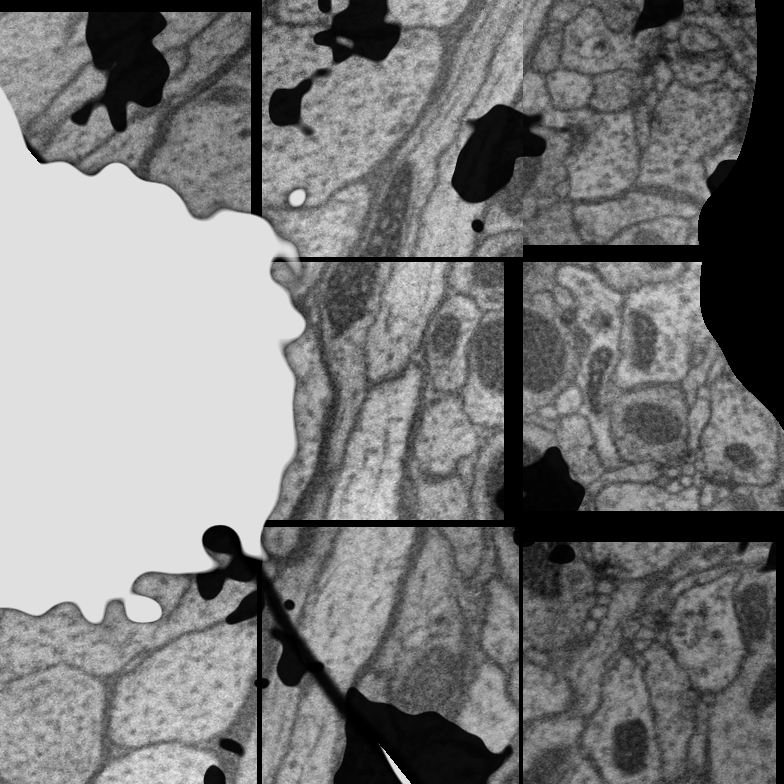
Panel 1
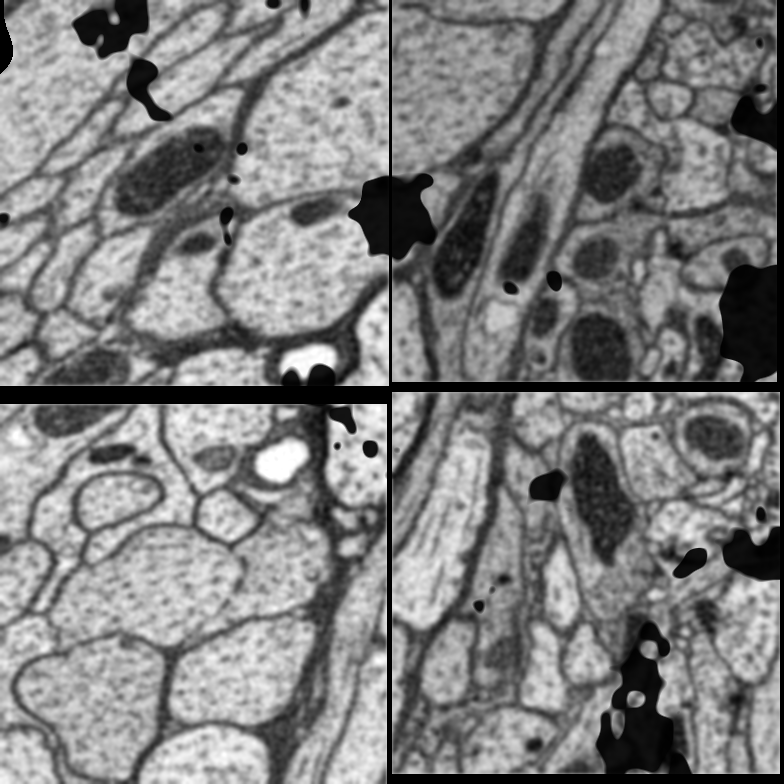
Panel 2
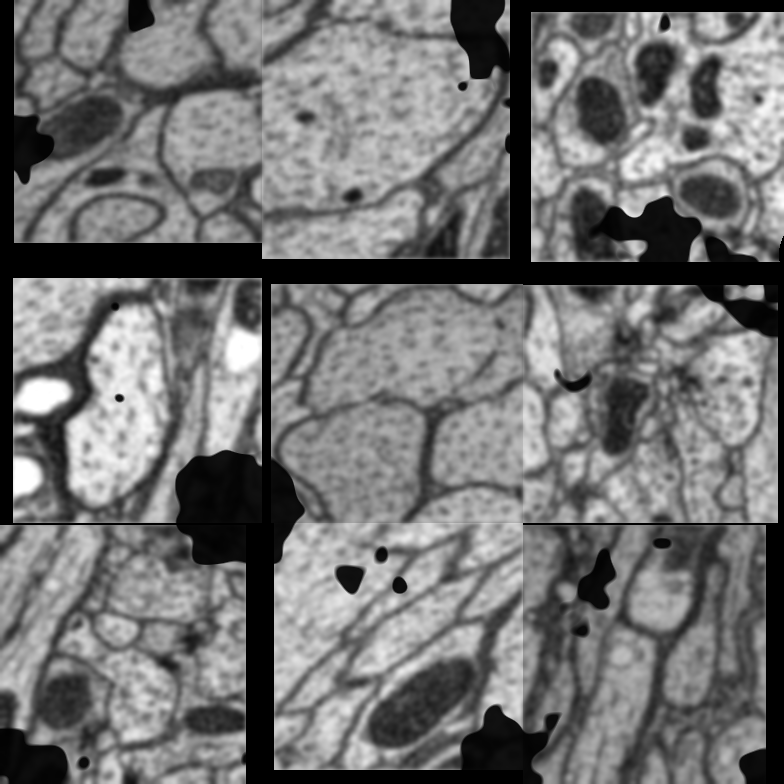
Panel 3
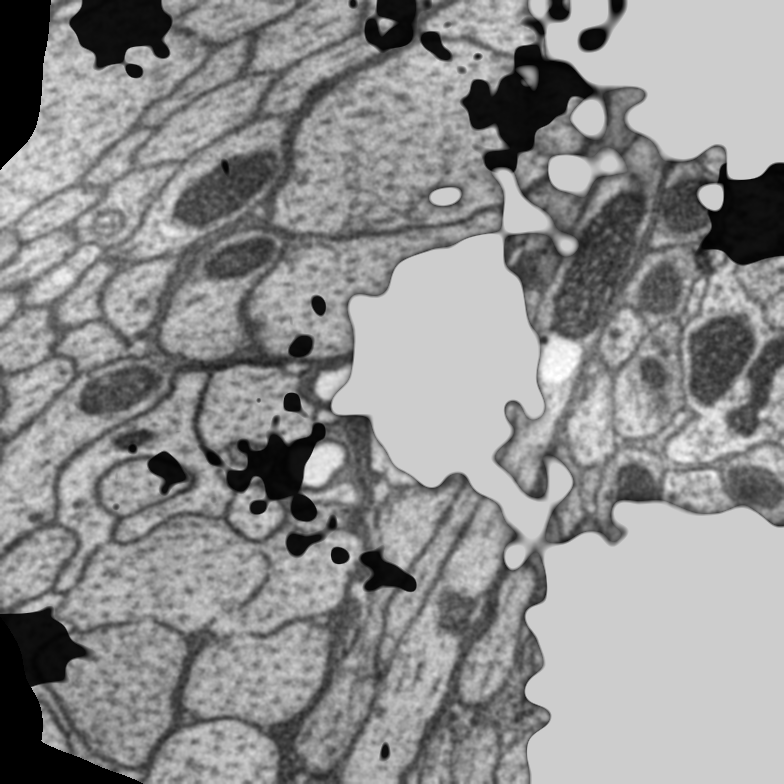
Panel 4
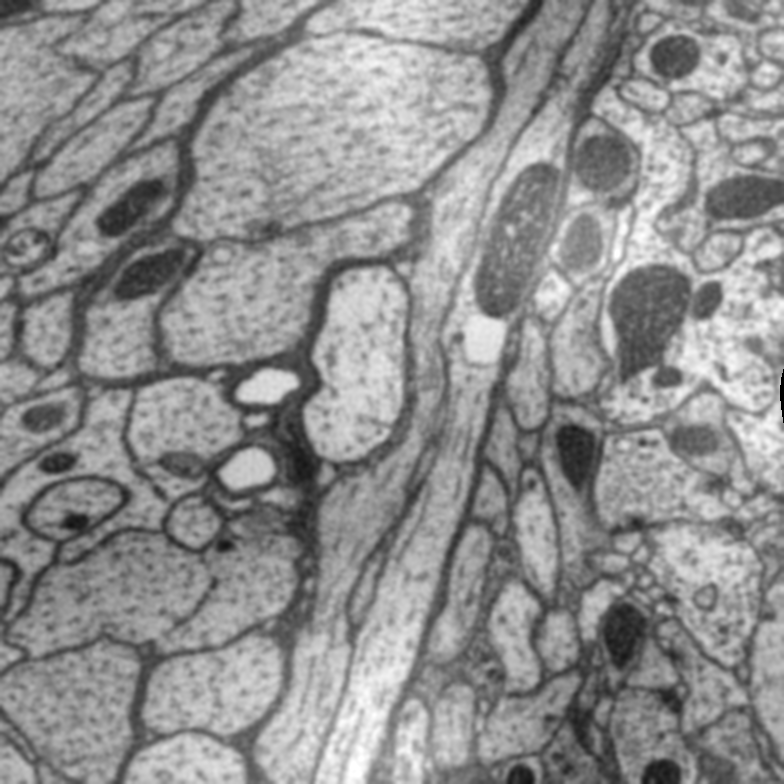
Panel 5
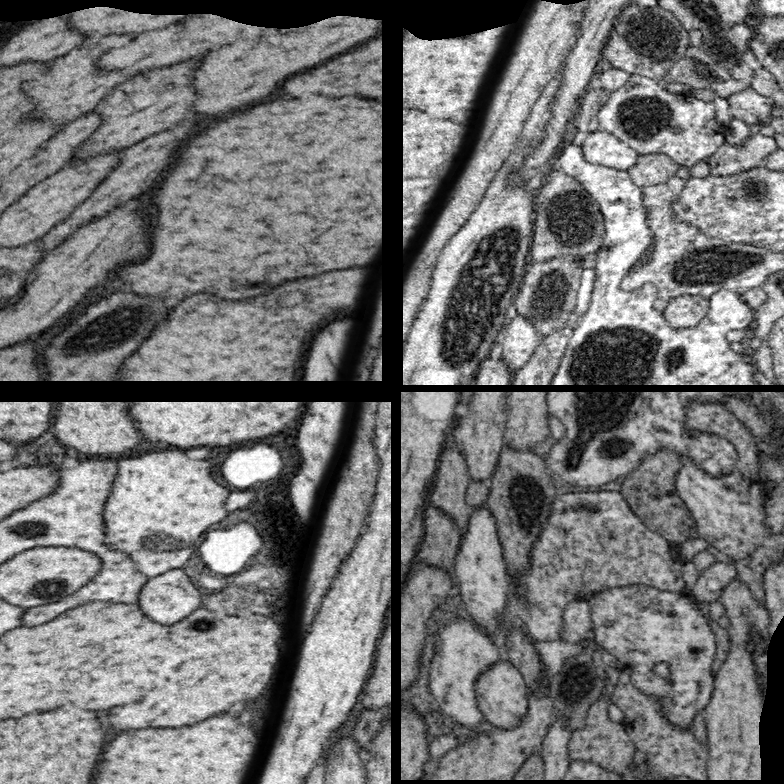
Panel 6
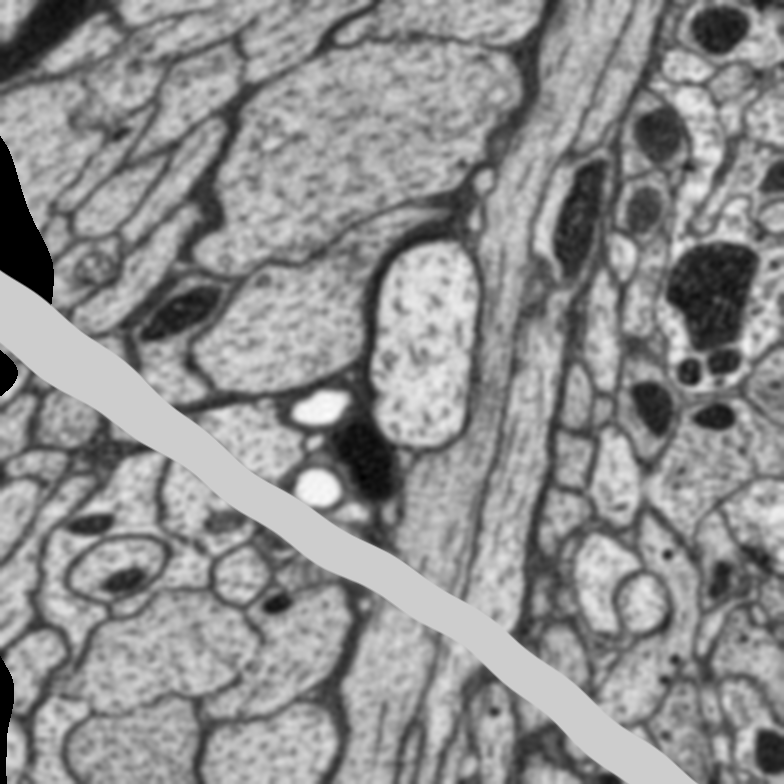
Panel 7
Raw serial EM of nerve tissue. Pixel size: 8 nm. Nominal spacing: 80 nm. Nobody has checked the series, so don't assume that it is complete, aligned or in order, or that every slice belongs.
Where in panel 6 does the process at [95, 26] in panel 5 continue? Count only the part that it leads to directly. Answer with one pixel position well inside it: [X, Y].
[72, 87]

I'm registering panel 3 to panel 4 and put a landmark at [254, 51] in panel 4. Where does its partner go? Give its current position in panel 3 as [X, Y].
[428, 569]

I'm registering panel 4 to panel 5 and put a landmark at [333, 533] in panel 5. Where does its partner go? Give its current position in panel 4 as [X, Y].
[383, 538]

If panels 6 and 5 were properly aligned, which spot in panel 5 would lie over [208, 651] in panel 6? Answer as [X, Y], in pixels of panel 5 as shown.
[226, 577]

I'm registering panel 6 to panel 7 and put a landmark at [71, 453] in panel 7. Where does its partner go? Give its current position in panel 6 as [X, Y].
[6, 452]

